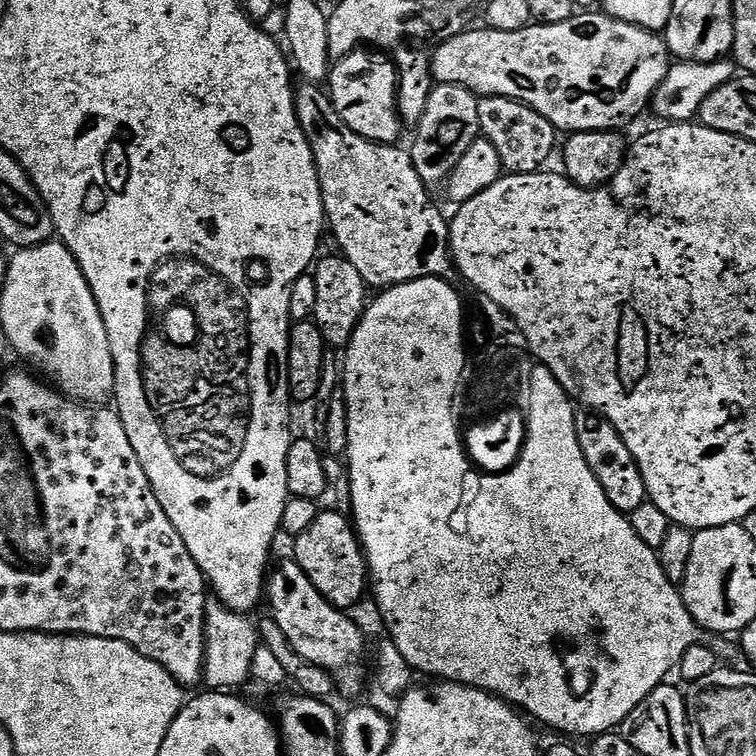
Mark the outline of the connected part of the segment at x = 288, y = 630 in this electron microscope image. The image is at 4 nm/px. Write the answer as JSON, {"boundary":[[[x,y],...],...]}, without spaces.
{"boundary":[[[288,558],[285,564],[271,569],[266,581],[266,604],[272,607],[270,616],[282,628],[290,646],[314,666],[334,674],[339,695],[356,696],[364,688],[364,668],[356,664],[364,656],[364,636],[351,620],[347,611],[334,607],[322,594],[318,594],[314,582],[306,578],[302,566]]]}

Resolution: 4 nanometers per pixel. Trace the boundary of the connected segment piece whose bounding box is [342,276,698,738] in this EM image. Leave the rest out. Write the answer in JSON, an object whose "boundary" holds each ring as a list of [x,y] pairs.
{"boundary":[[[430,276],[383,289],[377,295],[380,297],[377,300],[375,297],[364,309],[362,318],[352,335],[352,340],[348,343],[342,356],[342,395],[346,402],[346,418],[348,419],[348,450],[346,453],[348,467],[346,467],[346,473],[352,496],[350,519],[356,529],[356,535],[360,538],[360,546],[364,550],[364,556],[368,559],[371,595],[376,595],[376,608],[380,611],[385,626],[388,627],[387,635],[401,651],[402,657],[417,673],[425,672],[426,675],[432,676],[428,678],[435,678],[440,682],[464,684],[467,688],[490,692],[493,696],[507,700],[521,713],[527,714],[537,725],[545,724],[546,727],[553,728],[556,732],[565,732],[568,736],[595,738],[611,733],[613,730],[619,729],[622,721],[630,714],[630,710],[634,710],[634,706],[641,704],[659,684],[663,684],[669,679],[668,671],[671,668],[673,671],[679,665],[682,654],[686,654],[686,650],[690,650],[690,646],[697,644],[698,625],[696,619],[690,614],[681,589],[672,584],[670,578],[666,578],[666,570],[662,570],[657,549],[646,546],[646,542],[642,542],[642,538],[638,538],[631,519],[616,509],[610,502],[610,498],[606,498],[606,490],[602,490],[602,486],[598,486],[598,478],[594,478],[594,470],[590,470],[590,466],[586,462],[586,454],[582,454],[582,446],[578,446],[577,405],[568,395],[566,389],[560,385],[558,378],[554,378],[554,374],[549,368],[545,372],[536,372],[536,380],[532,380],[532,440],[528,440],[528,452],[524,452],[524,464],[520,464],[520,468],[516,468],[516,472],[512,472],[512,476],[500,476],[500,480],[480,480],[480,476],[472,476],[472,472],[468,472],[468,464],[464,464],[464,456],[460,456],[460,444],[456,444],[456,432],[452,432],[452,416],[448,416],[448,404],[452,404],[452,388],[456,388],[456,376],[460,376],[460,320],[466,315],[466,308],[460,301],[459,294],[452,287],[453,285],[449,281]]]}

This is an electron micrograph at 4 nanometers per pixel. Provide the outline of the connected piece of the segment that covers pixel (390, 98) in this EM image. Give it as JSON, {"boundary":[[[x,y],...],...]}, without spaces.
{"boundary":[[[361,46],[335,61],[326,81],[326,91],[332,97],[334,110],[362,138],[375,144],[396,144],[402,121],[396,110],[396,66],[383,51]]]}

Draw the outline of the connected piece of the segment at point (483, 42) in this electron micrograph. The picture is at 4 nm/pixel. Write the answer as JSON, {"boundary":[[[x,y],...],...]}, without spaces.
{"boundary":[[[584,10],[566,22],[533,22],[522,30],[479,27],[448,36],[436,49],[431,49],[433,81],[469,88],[480,98],[505,96],[517,100],[532,107],[561,133],[566,132],[564,134],[623,129],[623,124],[642,115],[644,108],[646,112],[670,67],[668,43],[661,33],[622,22],[603,10]]]}

